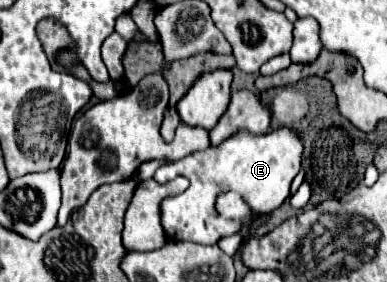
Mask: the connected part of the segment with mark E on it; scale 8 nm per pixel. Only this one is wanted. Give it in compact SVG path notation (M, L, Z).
M281 126L281 128L275 128L273 132L267 132L261 136L245 132L245 130L235 132L233 136L229 136L229 140L223 140L219 146L209 146L207 150L193 152L191 156L185 156L177 162L161 166L153 176L158 183L165 184L179 176L189 180L189 188L183 194L165 198L161 204L161 222L163 222L167 238L169 240L189 240L189 242L197 242L197 244L217 244L221 238L237 234L241 224L237 224L235 220L225 220L217 214L217 210L215 210L217 194L223 190L233 190L247 200L247 204L253 208L253 212L267 214L273 208L277 208L279 204L283 204L283 200L289 196L291 182L301 170L301 156L303 156L303 144L301 144L299 132L293 128Z

